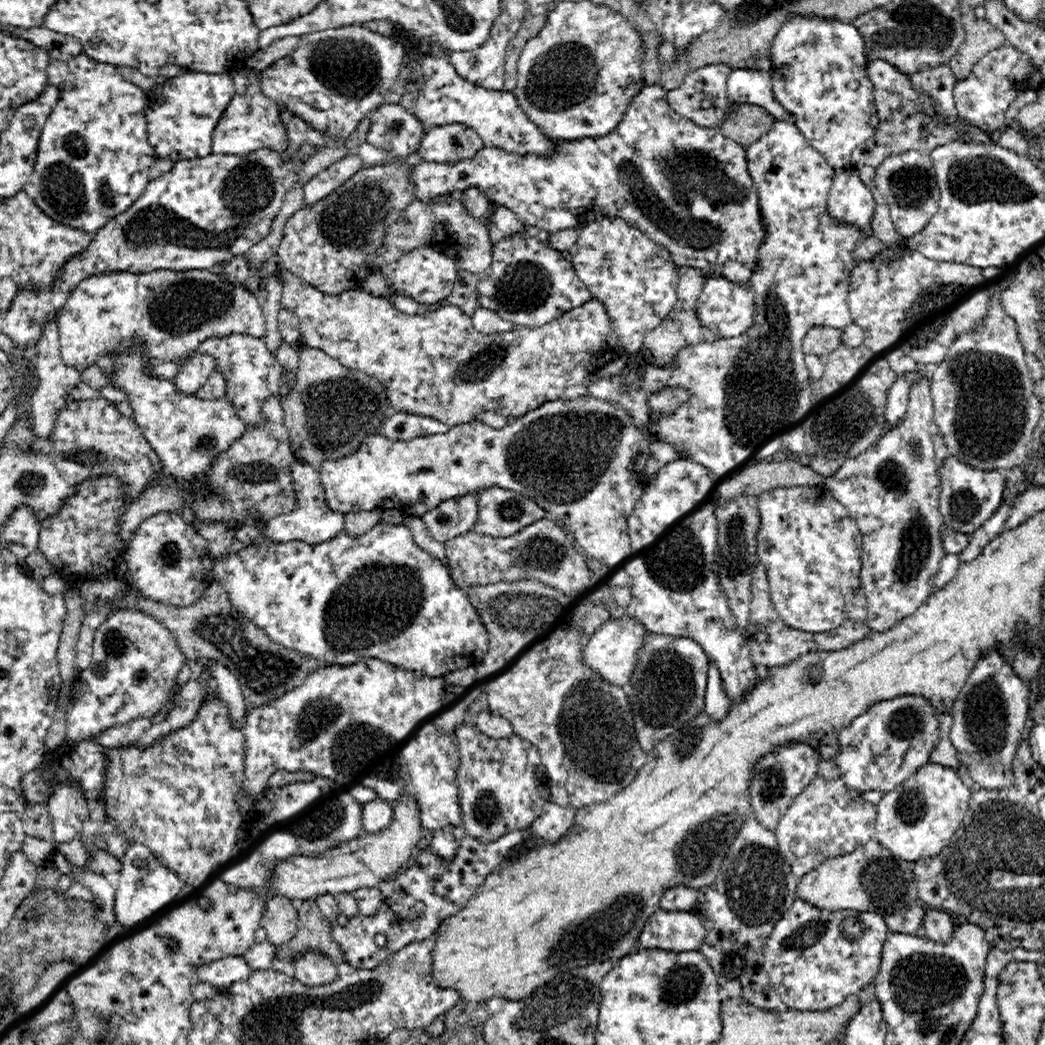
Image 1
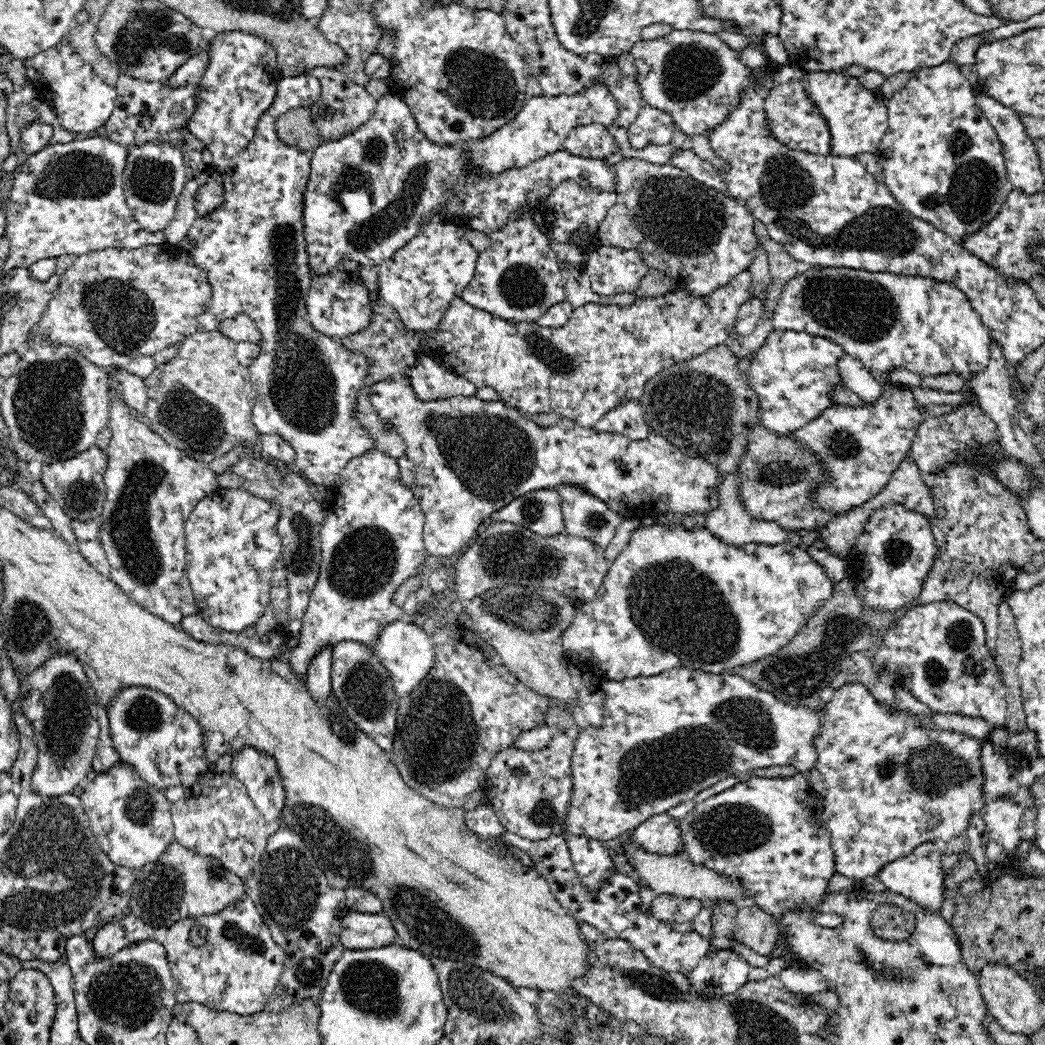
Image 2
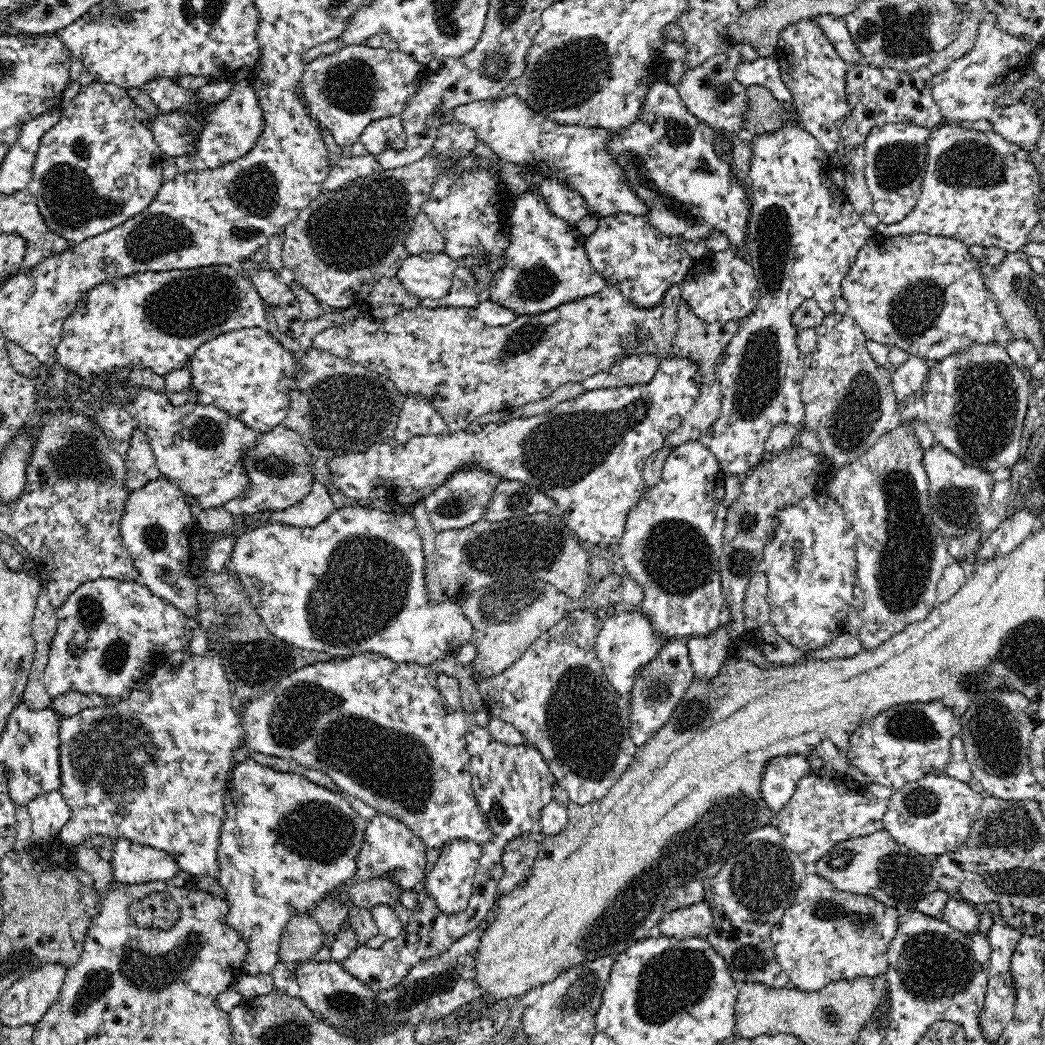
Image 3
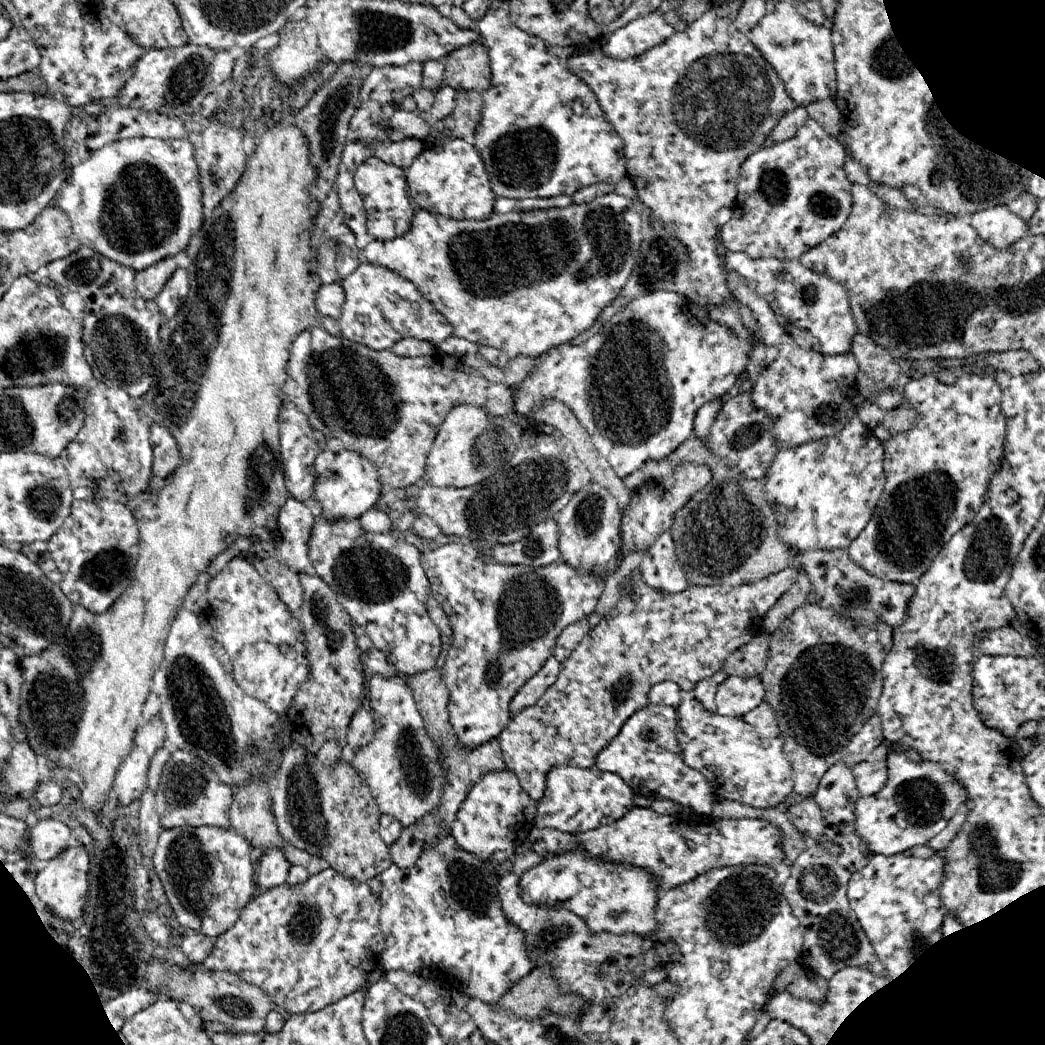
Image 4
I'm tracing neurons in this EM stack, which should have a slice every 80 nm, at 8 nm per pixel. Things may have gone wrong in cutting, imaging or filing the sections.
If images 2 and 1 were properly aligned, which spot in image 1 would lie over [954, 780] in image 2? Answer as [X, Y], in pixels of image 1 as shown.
[115, 786]

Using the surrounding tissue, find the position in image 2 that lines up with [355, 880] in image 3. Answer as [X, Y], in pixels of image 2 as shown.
[695, 871]

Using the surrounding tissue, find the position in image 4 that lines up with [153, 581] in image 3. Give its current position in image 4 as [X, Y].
[787, 263]

